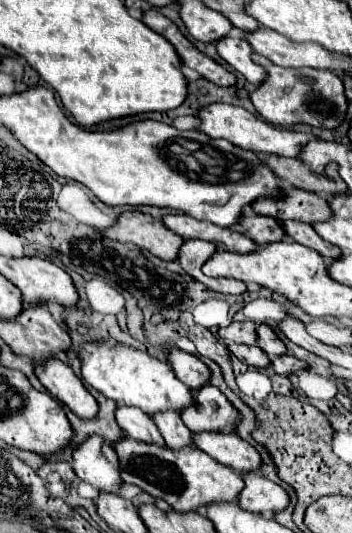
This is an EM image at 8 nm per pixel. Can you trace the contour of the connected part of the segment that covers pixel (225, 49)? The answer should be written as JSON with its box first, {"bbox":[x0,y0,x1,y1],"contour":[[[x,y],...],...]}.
{"bbox":[215,32,267,86],"contour":[[[237,32],[237,38],[235,36],[221,38],[219,42],[215,42],[215,46],[217,46],[217,52],[221,54],[221,58],[225,62],[229,62],[229,66],[233,66],[237,72],[241,72],[251,84],[259,86],[267,78],[267,72],[263,66],[259,66],[251,60],[253,48],[243,36],[245,36],[243,32]]]}

